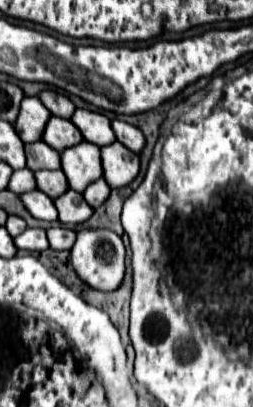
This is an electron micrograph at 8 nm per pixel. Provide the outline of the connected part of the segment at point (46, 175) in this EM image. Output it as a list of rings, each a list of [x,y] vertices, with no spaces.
[[[36,171],[36,183],[42,193],[46,193],[50,199],[60,197],[64,191],[68,191],[68,181],[64,179],[64,173],[58,171]]]

